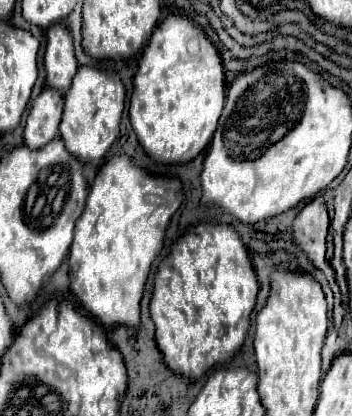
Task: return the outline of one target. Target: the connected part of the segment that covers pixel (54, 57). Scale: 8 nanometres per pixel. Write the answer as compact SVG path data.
M56 23L46 31L46 55L44 55L44 65L46 65L46 85L58 91L70 89L70 81L74 73L78 71L78 61L74 57L74 47L72 47L72 35L70 31Z

